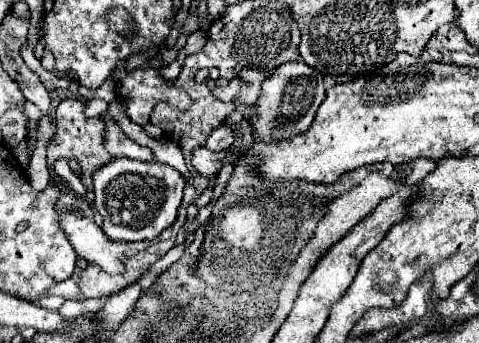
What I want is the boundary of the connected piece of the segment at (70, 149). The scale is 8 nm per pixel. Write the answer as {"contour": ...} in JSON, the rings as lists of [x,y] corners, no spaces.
{"contour":[[[62,100],[56,108],[56,134],[54,140],[48,146],[48,164],[52,168],[54,160],[58,158],[76,158],[82,166],[82,182],[88,190],[92,190],[92,172],[98,170],[98,166],[110,162],[112,158],[106,156],[106,148],[102,144],[102,132],[104,132],[104,124],[100,118],[86,118],[84,116],[84,102],[80,100]]]}

